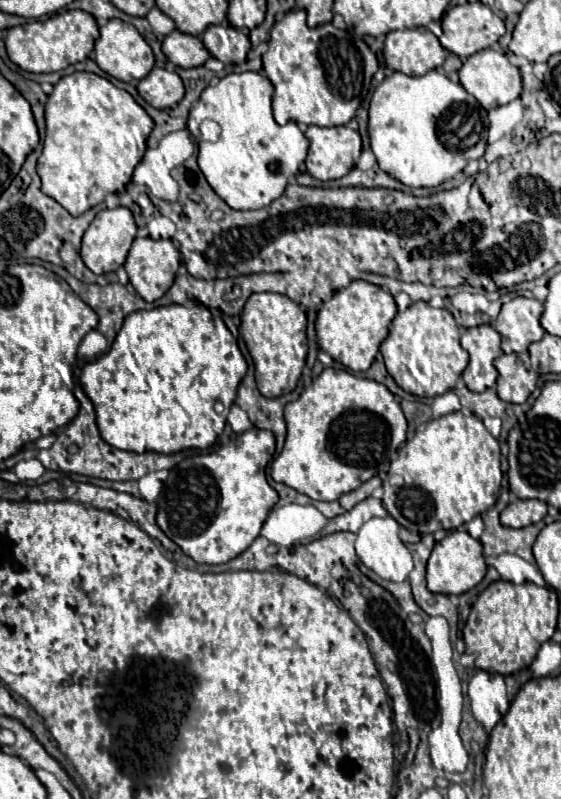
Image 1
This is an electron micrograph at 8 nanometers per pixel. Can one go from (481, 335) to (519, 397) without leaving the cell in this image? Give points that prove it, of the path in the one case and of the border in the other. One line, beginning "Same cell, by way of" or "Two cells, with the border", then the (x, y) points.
Two cells, with the border (495, 386), (498, 378), (498, 370), (497, 368), (495, 368), (494, 363), (495, 360), (499, 356), (502, 356), (503, 354)

